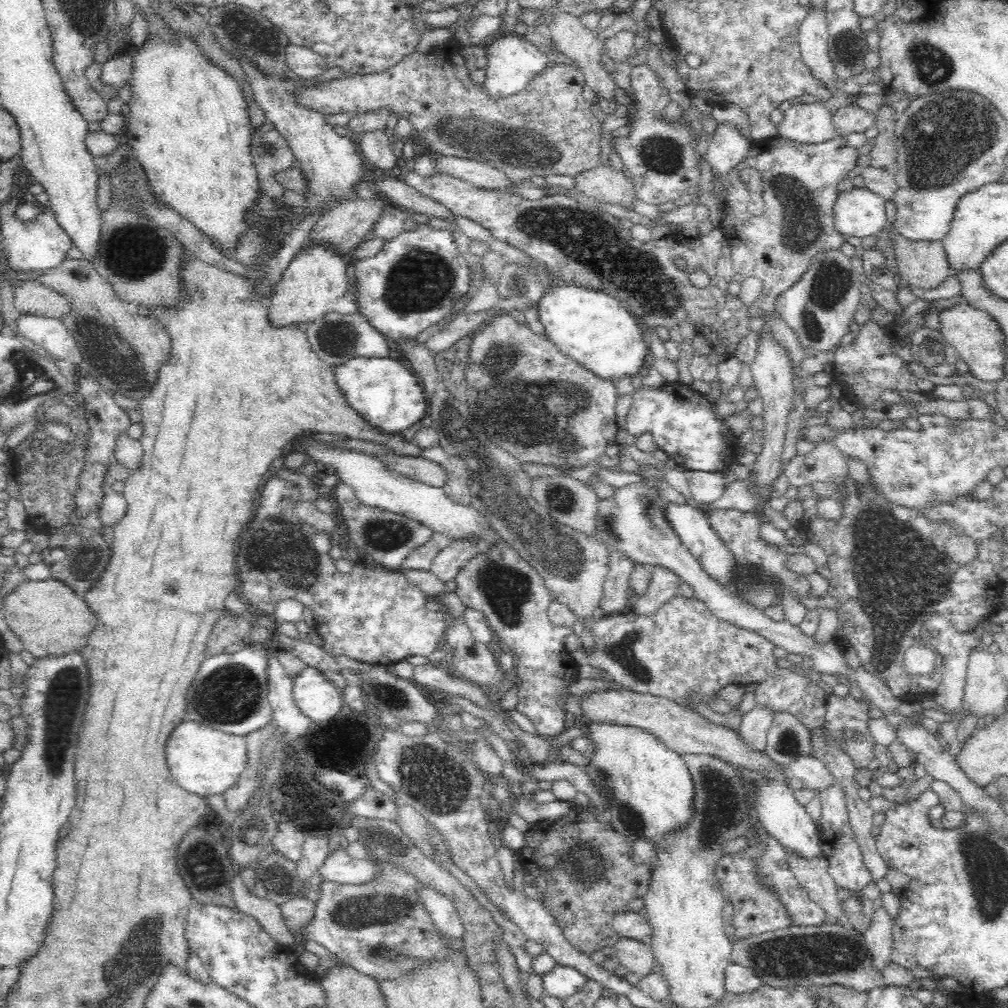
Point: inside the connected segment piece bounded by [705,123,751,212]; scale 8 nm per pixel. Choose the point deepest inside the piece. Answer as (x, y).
(727, 148)

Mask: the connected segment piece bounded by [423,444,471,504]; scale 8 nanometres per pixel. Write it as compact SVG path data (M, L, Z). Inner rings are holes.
M439 444L425 448L423 457L436 462L446 471L446 478L441 488L448 494L448 497L460 504L471 504L471 493L466 484L469 478L466 471L469 466L464 457L446 454Z

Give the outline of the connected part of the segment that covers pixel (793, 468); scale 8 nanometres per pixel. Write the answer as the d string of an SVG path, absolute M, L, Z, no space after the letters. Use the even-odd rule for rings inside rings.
M818 438L812 442L812 450L806 453L806 456L801 456L800 458L792 458L786 464L782 470L784 476L786 476L786 482L788 482L788 487L798 487L803 488L806 484L812 482L838 482L838 474L844 474L847 472L847 466L845 463L846 456L839 449L837 444L834 444L831 439L828 438Z

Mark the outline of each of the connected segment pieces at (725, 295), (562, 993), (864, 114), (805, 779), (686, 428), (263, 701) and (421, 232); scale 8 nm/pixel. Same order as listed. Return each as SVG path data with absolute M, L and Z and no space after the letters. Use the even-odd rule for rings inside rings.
M410 171L400 179L454 213L482 224L498 239L544 263L556 280L604 292L619 299L625 309L648 326L662 326L669 330L686 322L692 324L695 332L704 336L712 352L721 356L722 361L735 356L739 342L750 334L748 306L742 302L742 298L717 288L717 263L727 240L720 227L700 236L698 240L668 236L643 244L634 240L631 232L624 229L617 218L601 208L580 203L572 196L560 194L530 200L507 189L475 187L440 173L435 173L432 178L424 178ZM677 258L686 261L684 268L678 268ZM695 269L709 275L709 287L700 290L689 283L688 276ZM714 304L721 308L717 315L710 311Z
M556 965L547 973L543 976L544 990L560 999L576 994L589 980L583 972L569 966Z
M858 106L840 107L831 115L836 136L846 137L850 134L862 134L871 126L875 126L876 115Z
M812 754L794 758L786 768L792 777L801 780L804 788L808 789L822 789L833 779L825 765Z
M669 383L660 389L644 386L632 395L626 430L638 436L649 432L656 444L669 456L672 465L688 470L714 472L727 469L740 453L737 425L722 421L713 413L714 405L683 383Z
M246 643L242 650L206 657L187 693L185 719L227 734L247 737L273 721L268 701L269 660L274 650L263 644Z
M428 225L418 227L414 232L404 231L388 240L373 258L359 260L355 264L360 294L355 298L358 310L371 325L390 338L398 336L417 337L422 331L436 326L451 313L456 302L468 294L471 287L471 268L465 256L457 250L458 245L451 233Z

